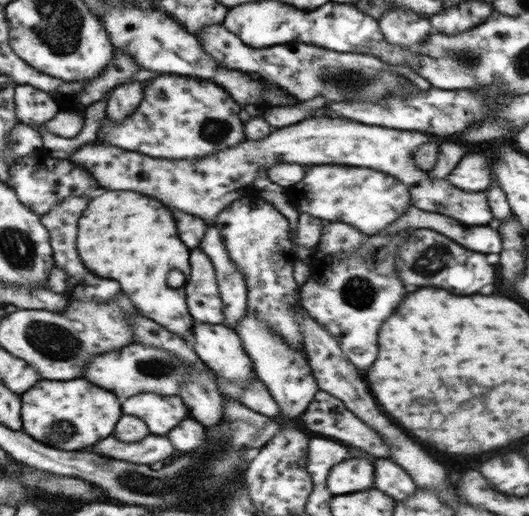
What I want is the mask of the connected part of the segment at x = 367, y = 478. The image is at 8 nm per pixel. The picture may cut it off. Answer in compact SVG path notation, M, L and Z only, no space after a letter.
M343 460L335 464L327 477L327 488L334 496L373 488L375 472L367 460Z

